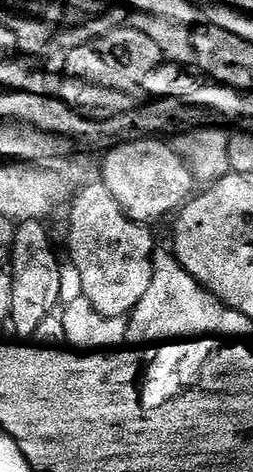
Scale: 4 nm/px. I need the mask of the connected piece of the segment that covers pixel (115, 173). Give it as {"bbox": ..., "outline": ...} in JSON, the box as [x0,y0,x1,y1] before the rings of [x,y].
{"bbox":[105,138,197,224],"outline":[[[138,138],[114,147],[105,158],[105,181],[129,216],[148,224],[162,223],[197,186],[195,170],[170,141]]]}

